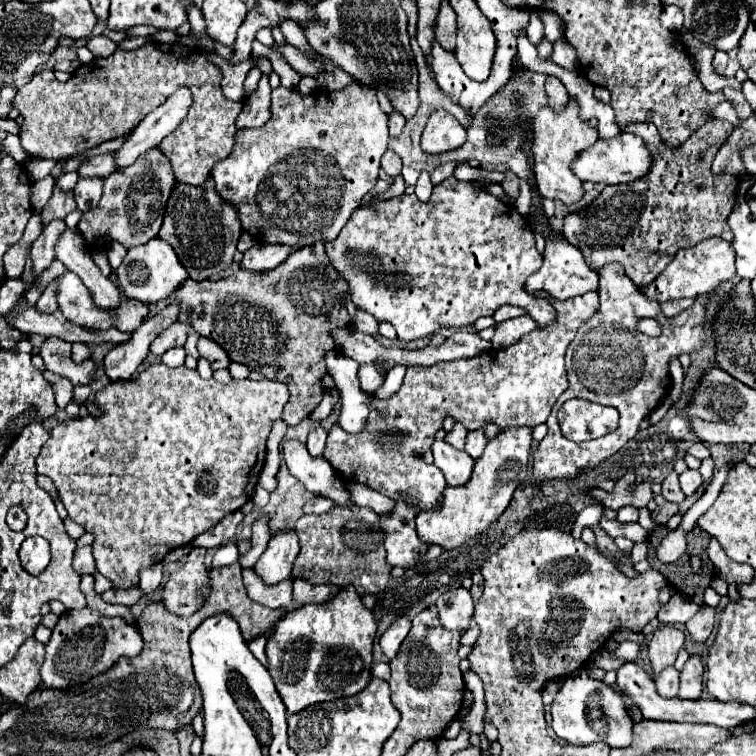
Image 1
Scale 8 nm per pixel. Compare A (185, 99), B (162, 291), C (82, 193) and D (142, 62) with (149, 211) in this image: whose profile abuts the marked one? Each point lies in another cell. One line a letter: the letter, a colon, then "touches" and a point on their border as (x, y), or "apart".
A: touches (137, 159)
B: touches (142, 243)
C: touches (98, 200)
D: touches (170, 162)

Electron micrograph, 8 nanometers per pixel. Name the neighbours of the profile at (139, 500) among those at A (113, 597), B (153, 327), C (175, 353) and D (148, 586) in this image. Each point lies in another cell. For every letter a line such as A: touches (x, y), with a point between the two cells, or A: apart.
A: touches (125, 588)
B: touches (121, 379)
C: touches (171, 366)
D: touches (143, 569)

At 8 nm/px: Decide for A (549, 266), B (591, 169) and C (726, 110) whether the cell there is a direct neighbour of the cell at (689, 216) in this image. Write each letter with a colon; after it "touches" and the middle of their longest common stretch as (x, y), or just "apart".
A: touches (580, 251)
B: touches (638, 178)
C: touches (726, 121)

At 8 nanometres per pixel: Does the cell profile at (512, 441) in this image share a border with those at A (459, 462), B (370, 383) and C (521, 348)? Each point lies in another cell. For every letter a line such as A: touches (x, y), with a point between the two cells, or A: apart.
A: touches (468, 478)
B: apart
C: touches (439, 503)

